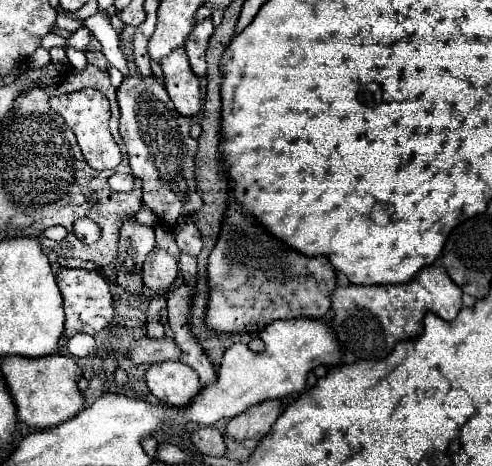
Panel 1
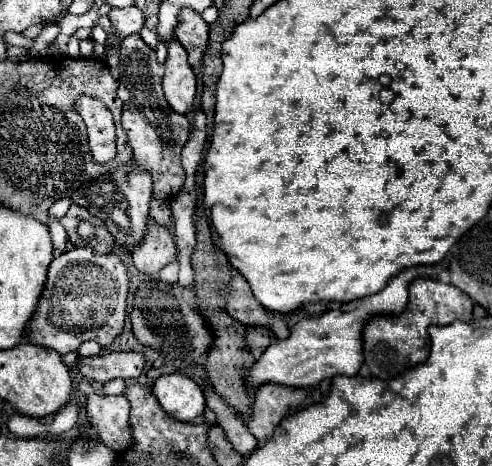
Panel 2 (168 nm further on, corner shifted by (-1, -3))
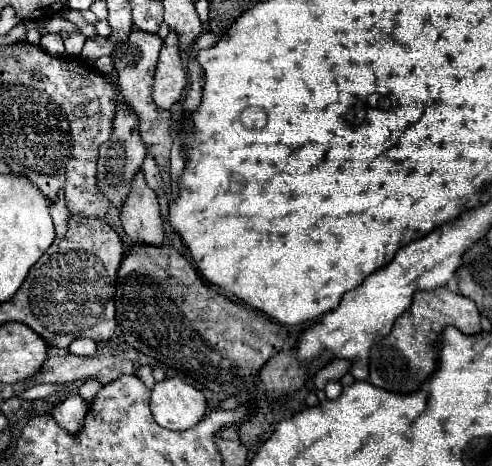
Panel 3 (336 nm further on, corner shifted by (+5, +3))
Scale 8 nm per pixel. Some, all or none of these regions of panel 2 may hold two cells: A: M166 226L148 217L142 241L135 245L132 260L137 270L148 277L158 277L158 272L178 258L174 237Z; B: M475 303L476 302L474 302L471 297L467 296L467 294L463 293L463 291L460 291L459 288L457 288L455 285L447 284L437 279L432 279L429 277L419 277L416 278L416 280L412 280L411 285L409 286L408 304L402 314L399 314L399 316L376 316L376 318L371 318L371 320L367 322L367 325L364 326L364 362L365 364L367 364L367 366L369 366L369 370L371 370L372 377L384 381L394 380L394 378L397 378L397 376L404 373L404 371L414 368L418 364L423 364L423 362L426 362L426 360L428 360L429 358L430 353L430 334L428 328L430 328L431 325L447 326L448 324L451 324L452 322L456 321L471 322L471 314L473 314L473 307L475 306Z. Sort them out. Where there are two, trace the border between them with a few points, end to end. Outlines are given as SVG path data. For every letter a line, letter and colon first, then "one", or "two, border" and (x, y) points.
A: one
B: one

